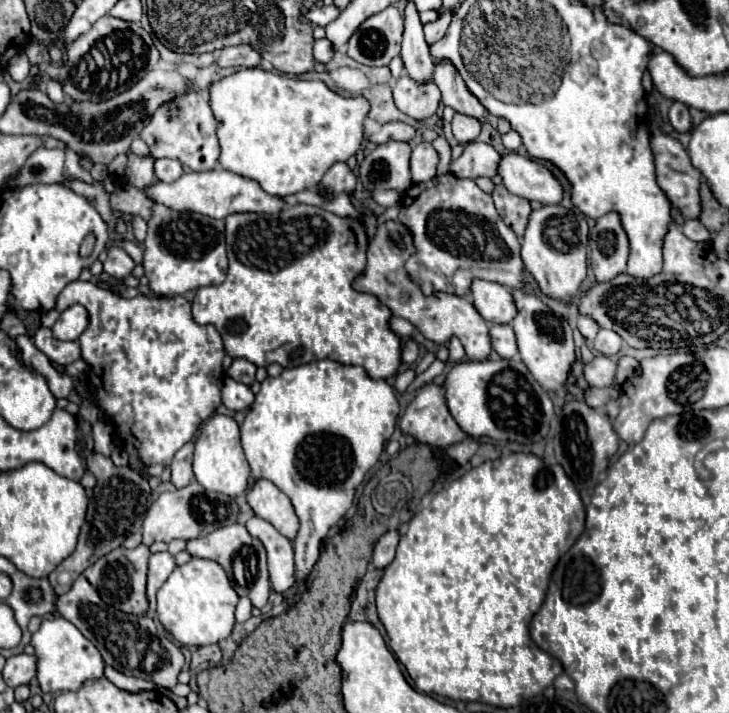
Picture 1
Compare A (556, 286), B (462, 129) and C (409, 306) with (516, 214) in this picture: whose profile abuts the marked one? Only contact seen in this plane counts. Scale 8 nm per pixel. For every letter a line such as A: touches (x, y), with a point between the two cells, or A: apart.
A: touches (527, 224)
B: apart
C: apart

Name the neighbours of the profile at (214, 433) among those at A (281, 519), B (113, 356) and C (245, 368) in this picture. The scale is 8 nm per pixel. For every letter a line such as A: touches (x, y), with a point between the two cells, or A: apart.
A: touches (247, 488)
B: touches (201, 424)
C: apart

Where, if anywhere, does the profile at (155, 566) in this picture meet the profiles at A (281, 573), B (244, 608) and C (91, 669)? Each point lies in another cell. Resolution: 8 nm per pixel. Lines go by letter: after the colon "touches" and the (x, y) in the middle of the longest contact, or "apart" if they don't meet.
A: apart
B: apart
C: apart

